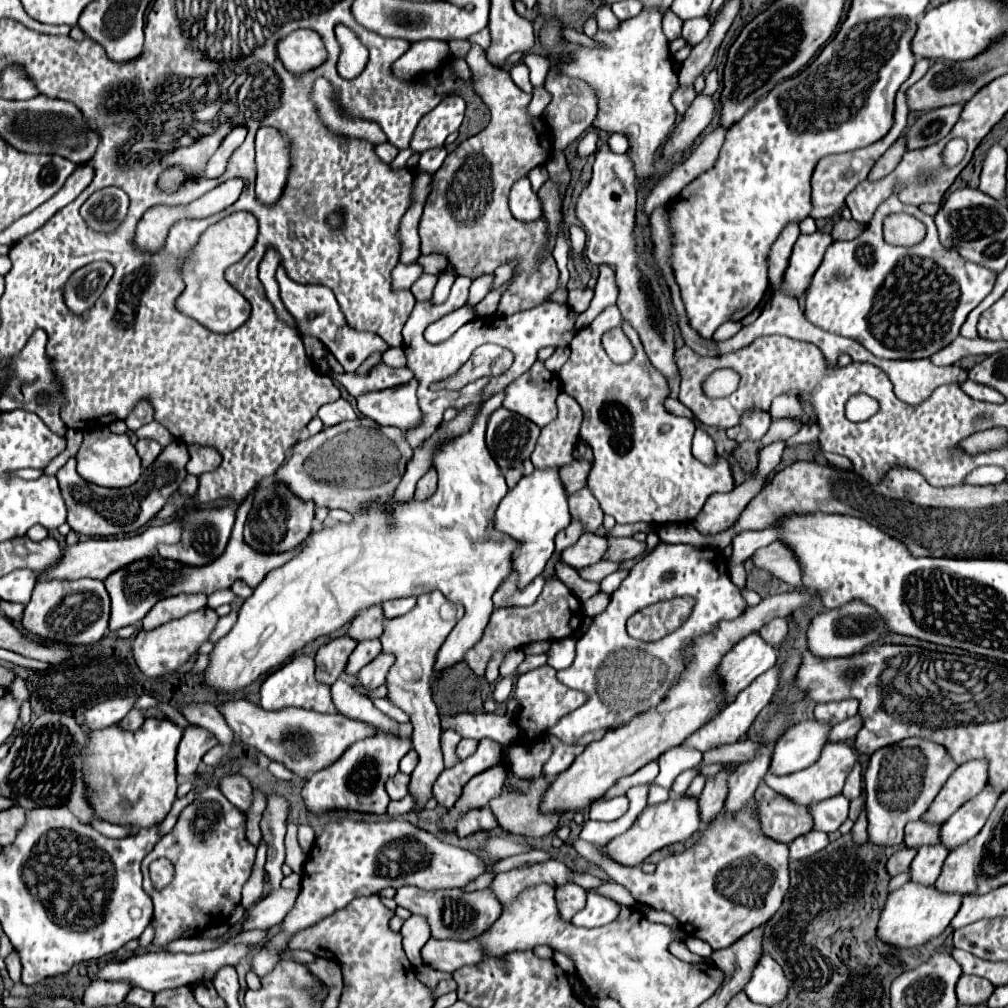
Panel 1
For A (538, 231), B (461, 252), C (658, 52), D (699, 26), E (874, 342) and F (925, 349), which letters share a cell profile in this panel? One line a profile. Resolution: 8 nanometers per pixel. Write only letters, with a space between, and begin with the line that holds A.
A B
C
D
E F

